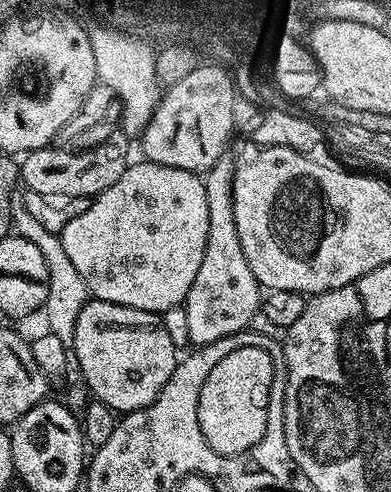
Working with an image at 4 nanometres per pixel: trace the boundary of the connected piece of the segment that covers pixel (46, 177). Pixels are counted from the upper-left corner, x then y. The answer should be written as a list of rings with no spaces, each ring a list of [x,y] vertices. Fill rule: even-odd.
[[[102,142],[87,150],[59,148],[53,144],[42,150],[34,150],[20,162],[20,182],[26,190],[40,192],[44,196],[80,196],[90,200],[94,195],[112,188],[120,176],[124,176],[128,159],[126,146],[122,142]]]

